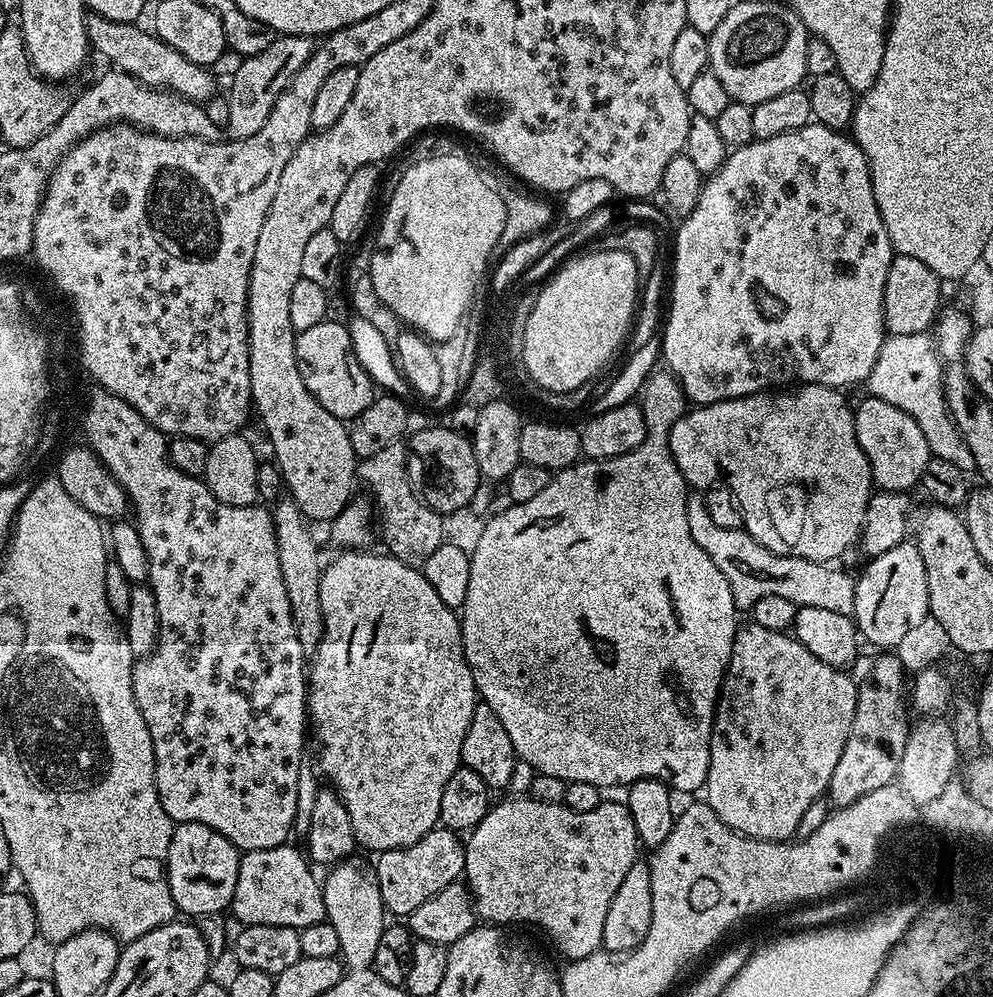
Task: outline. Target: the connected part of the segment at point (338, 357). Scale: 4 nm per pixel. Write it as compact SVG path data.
M335 319L323 320L318 326L310 326L310 330L299 333L296 338L296 357L298 370L302 374L302 382L306 382L306 390L345 422L350 422L374 399L374 383L366 370L359 365L351 345L348 324L335 324Z

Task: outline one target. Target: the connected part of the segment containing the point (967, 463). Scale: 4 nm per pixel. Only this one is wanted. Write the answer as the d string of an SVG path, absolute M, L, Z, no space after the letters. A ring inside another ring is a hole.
M898 334L885 339L882 350L878 350L878 362L874 362L874 370L870 370L866 388L871 395L882 398L882 402L890 402L890 406L898 406L898 410L906 410L930 446L933 456L943 458L958 466L958 470L971 473L976 467L974 454L970 454L970 446L956 429L956 424L948 412L948 404L944 400L944 369L942 361L936 354L936 346L931 335Z

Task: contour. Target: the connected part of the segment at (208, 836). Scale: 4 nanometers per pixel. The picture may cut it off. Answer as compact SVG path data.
M198 822L176 824L168 847L168 885L177 913L188 918L219 917L220 911L223 908L225 911L234 898L241 855L239 848L210 826L202 826Z

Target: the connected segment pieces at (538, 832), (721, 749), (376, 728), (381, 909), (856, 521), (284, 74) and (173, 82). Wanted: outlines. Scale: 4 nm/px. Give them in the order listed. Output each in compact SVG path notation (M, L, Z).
M504 800L501 804L493 803L488 813L478 822L476 828L467 833L464 840L464 875L468 890L472 894L476 905L476 915L481 921L492 926L512 926L508 924L533 924L541 928L550 939L556 943L556 948L565 956L565 961L581 960L590 954L601 951L604 939L602 938L602 925L606 923L606 910L610 910L610 902L614 894L618 894L618 886L622 878L626 878L626 870L638 863L636 851L641 851L642 845L638 834L634 830L634 818L630 818L630 810L627 803L608 804L601 802L599 806L585 813L576 813L565 807L563 803L547 804L545 800Z
M748 622L746 626L737 627L736 637L734 638L734 646L730 654L730 662L728 669L724 672L724 680L720 684L720 696L716 699L716 713L712 716L712 733L710 734L710 766L708 767L708 776L704 778L703 795L706 797L706 803L714 810L714 814L718 814L718 818L722 818L722 822L726 822L726 826L730 826L734 831L740 832L743 836L748 836L751 840L778 840L788 842L793 839L798 830L798 822L802 822L802 814L806 814L806 810L810 810L810 806L821 799L828 791L828 783L830 782L830 774L834 774L834 766L838 766L838 758L842 758L842 750L846 746L846 738L850 734L850 726L854 722L854 710L856 709L856 698L858 695L857 681L852 681L848 677L849 673L843 668L835 668L834 666L826 666L826 662L822 662L822 658L814 658L814 654L810 654L810 650L806 650L806 646L802 646L802 642L796 640L795 635L788 632L779 632L778 630L765 630L763 626Z
M344 550L336 555L340 556L334 557L329 564L327 561L320 574L324 637L318 650L311 653L310 667L306 672L306 720L310 725L311 735L312 732L316 735L316 744L320 747L319 771L342 798L346 814L350 814L350 822L354 826L357 845L361 849L373 848L373 853L379 854L410 846L440 824L442 790L446 790L446 782L450 782L454 770L462 767L462 738L466 738L466 730L470 730L470 718L474 718L478 693L470 674L470 666L466 662L459 615L448 608L442 598L438 598L434 586L426 582L419 567L403 564L387 554L375 556L372 550Z
M349 858L340 861L344 865L342 868L339 864L333 864L327 869L326 874L332 877L329 880L323 877L322 884L328 887L328 902L326 906L326 916L328 923L336 920L334 926L335 932L338 933L338 942L340 943L340 956L346 965L347 976L376 976L376 971L370 967L370 961L374 958L374 950L378 950L376 936L382 938L386 927L386 909L382 902L382 894L376 896L378 882L372 884L373 874L368 874L374 870L371 863L366 862L363 868L360 865L364 860L360 858Z
M802 384L789 387L787 390L757 392L754 396L743 396L737 400L701 404L685 412L682 418L678 418L678 422L674 422L668 435L670 454L674 458L678 470L684 475L685 482L693 489L707 490L712 485L721 482L729 488L737 507L743 511L744 530L751 534L760 545L766 546L772 553L780 556L806 558L820 563L832 562L835 556L850 551L859 541L868 499L874 494L870 462L866 458L862 446L858 446L854 408L851 403L848 405L848 400L844 396L847 395L838 388L827 388L821 384Z
M280 34L270 46L266 46L266 50L262 50L262 54L244 57L242 66L230 79L232 93L226 96L230 108L230 122L226 129L228 140L245 140L266 126L266 118L270 118L274 102L278 102L278 98L290 87L294 74L306 66L316 45L317 41L310 36Z
M88 12L84 21L91 51L105 56L115 71L130 74L149 88L177 92L188 100L205 102L217 95L218 80L205 65L182 58L178 50L166 46L166 42L159 40L147 27L140 28L139 23L110 22L110 18L102 18L97 12Z

